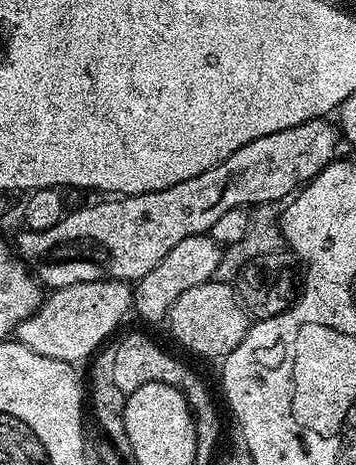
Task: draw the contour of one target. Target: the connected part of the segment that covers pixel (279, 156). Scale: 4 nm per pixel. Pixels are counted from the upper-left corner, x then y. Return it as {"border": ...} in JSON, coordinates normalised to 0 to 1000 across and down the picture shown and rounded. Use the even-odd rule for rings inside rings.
{"border":[[[924,256],[868,258],[865,262],[843,262],[843,271],[809,271],[809,280],[775,280],[775,288],[742,288],[742,297],[719,297],[719,305],[697,305],[697,314],[674,314],[674,323],[663,323],[663,331],[652,331],[640,340],[629,340],[629,348],[618,348],[607,357],[596,357],[596,366],[573,366],[573,374],[551,374],[551,383],[528,383],[528,391],[494,391],[494,400],[472,400],[472,409],[438,409],[435,413],[407,413],[390,422],[331,422],[329,426],[287,426],[278,439],[242,439],[233,447],[188,454],[169,477],[157,477],[157,486],[146,486],[146,495],[124,495],[121,499],[90,499],[62,495],[51,508],[51,525],[45,523],[45,540],[62,553],[62,561],[73,574],[84,578],[107,598],[107,609],[132,622],[188,619],[205,611],[230,606],[270,606],[272,602],[348,602],[357,606],[385,606],[404,598],[404,589],[416,589],[421,581],[449,572],[461,551],[472,546],[472,538],[483,538],[483,529],[517,520],[517,512],[539,512],[542,508],[565,508],[587,501],[590,488],[618,469],[618,460],[632,460],[654,447],[702,447],[730,439],[770,439],[781,430],[801,432],[806,426],[823,424],[848,398],[865,394],[888,374],[899,374],[899,366],[910,366],[941,342],[938,329],[938,284],[944,292],[944,275],[927,269]]]}

